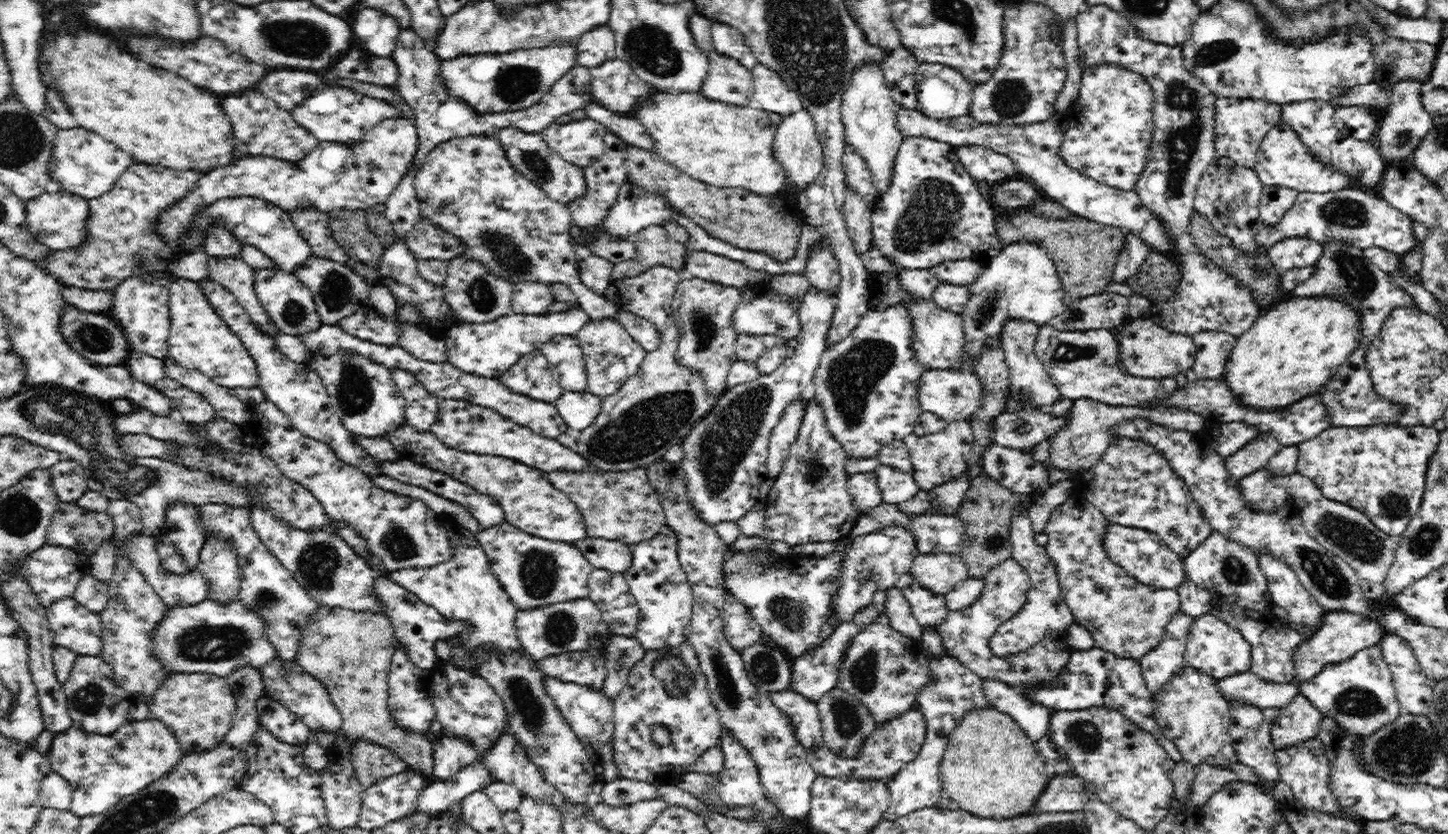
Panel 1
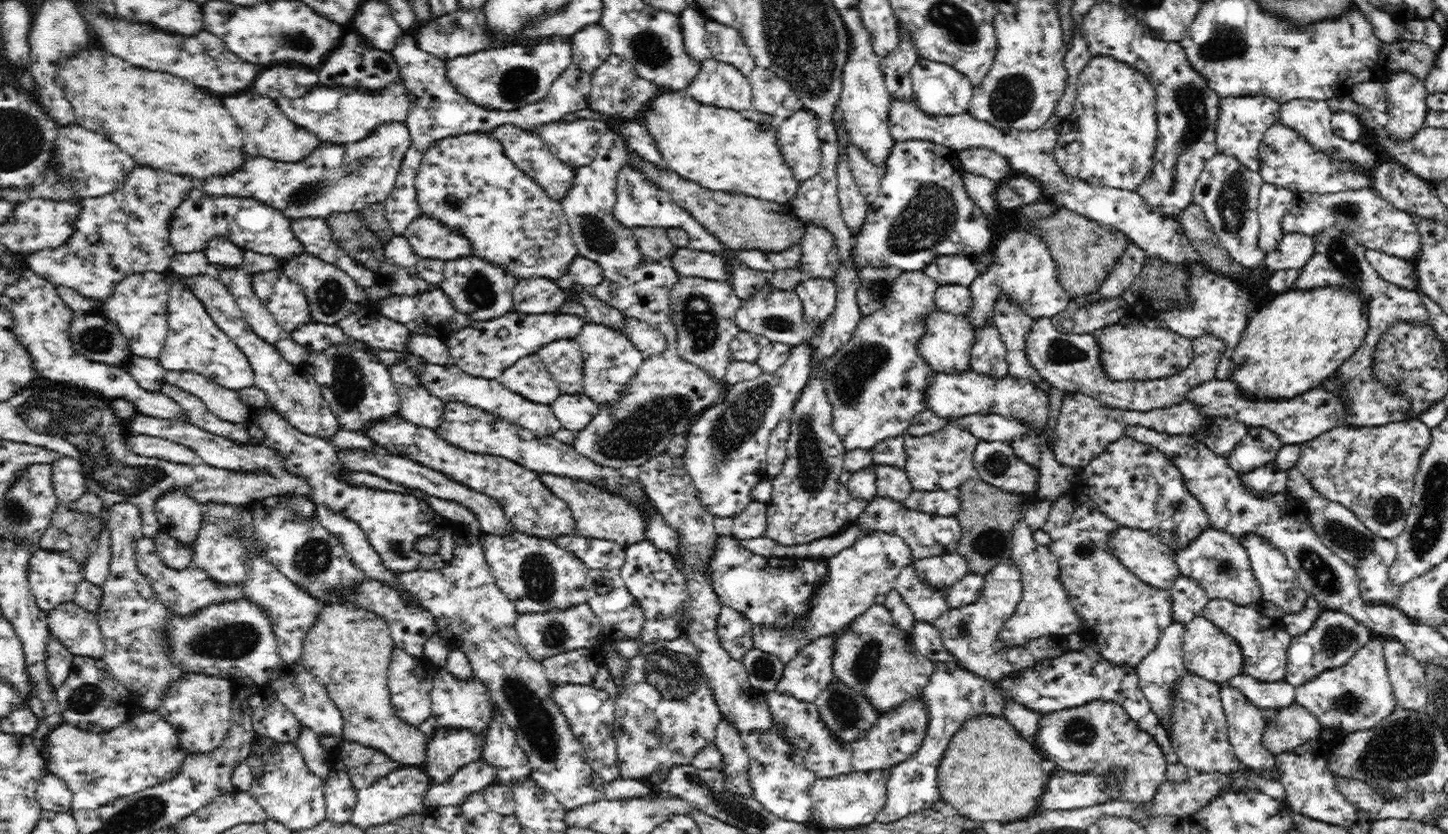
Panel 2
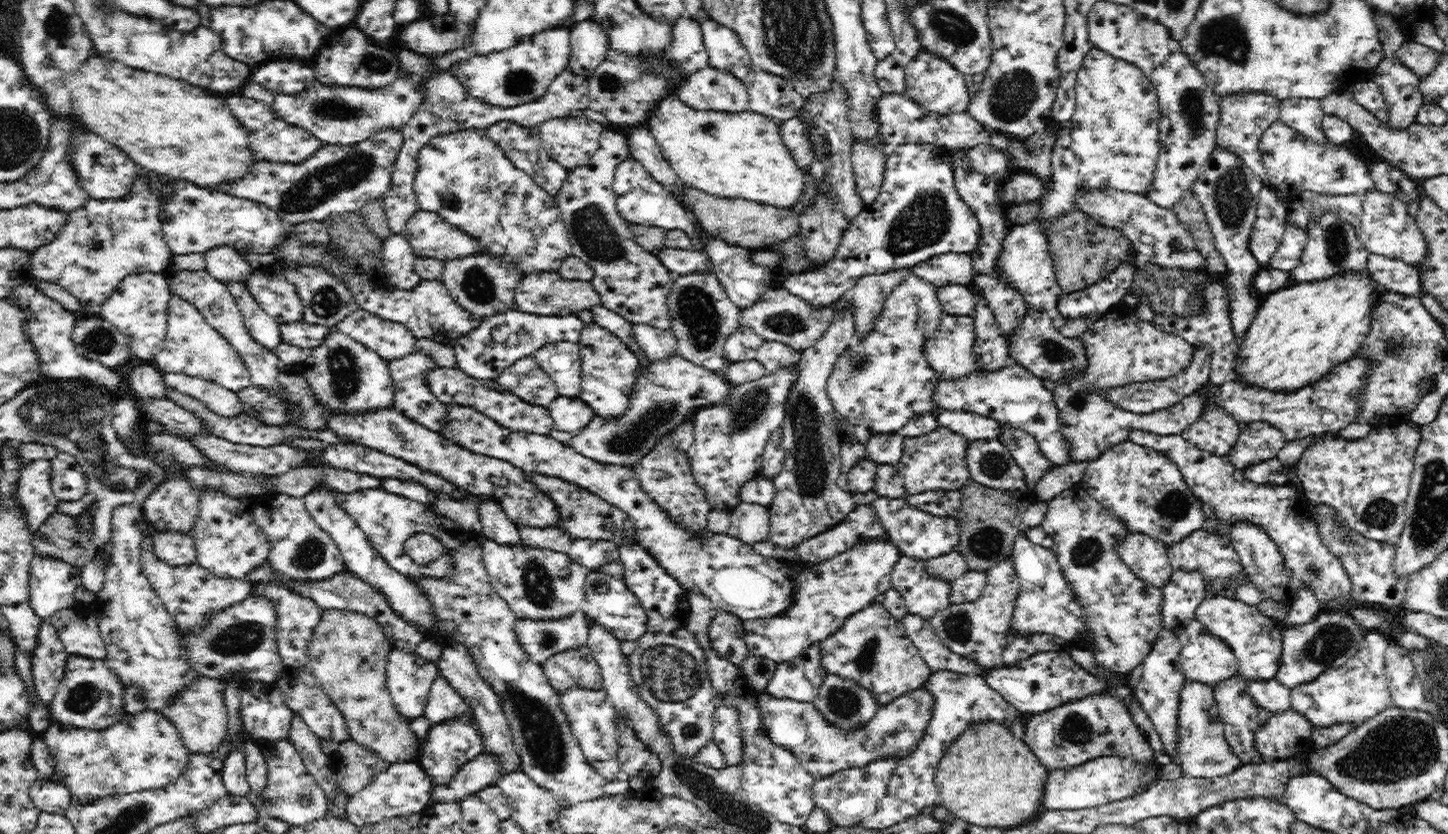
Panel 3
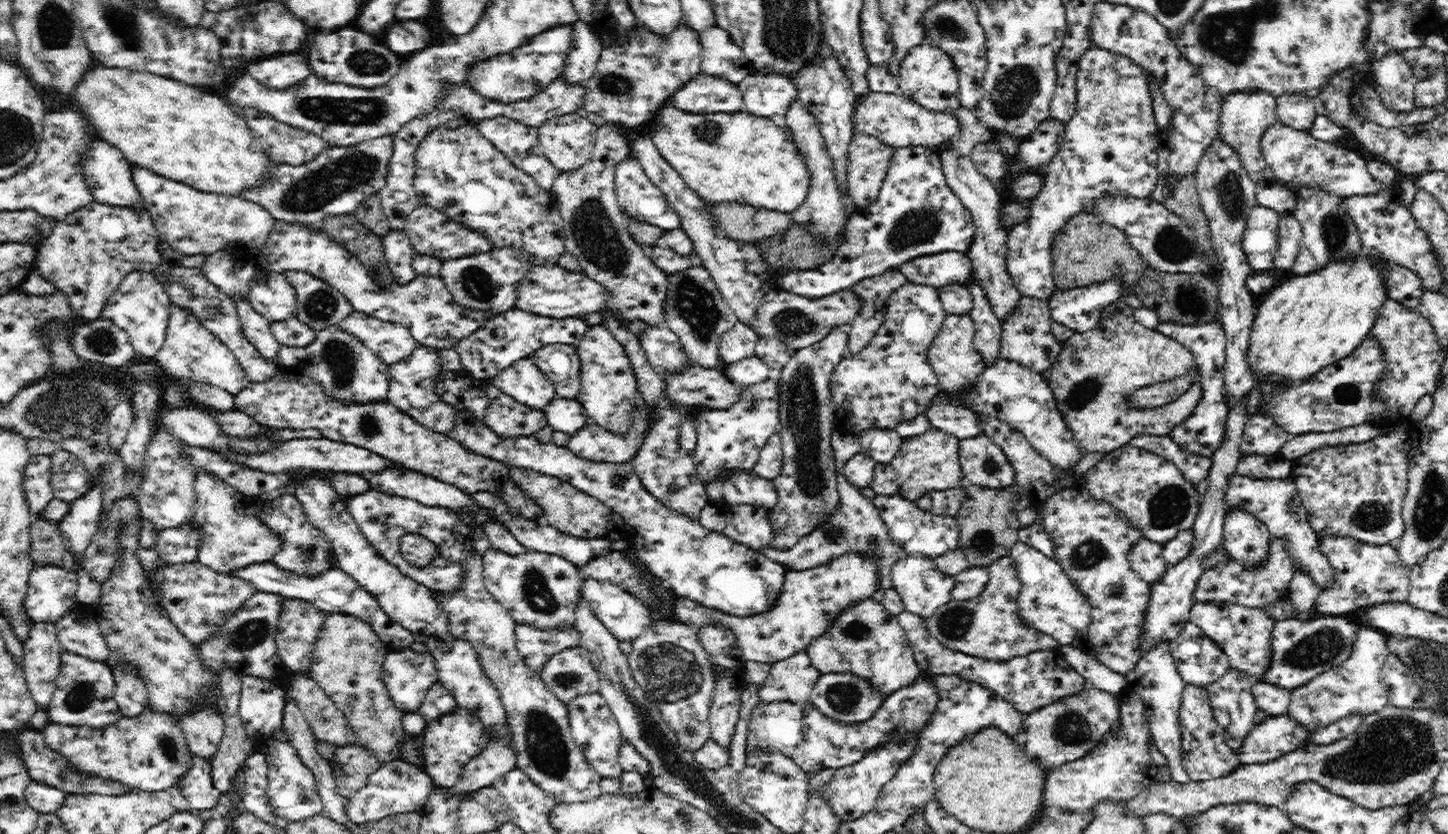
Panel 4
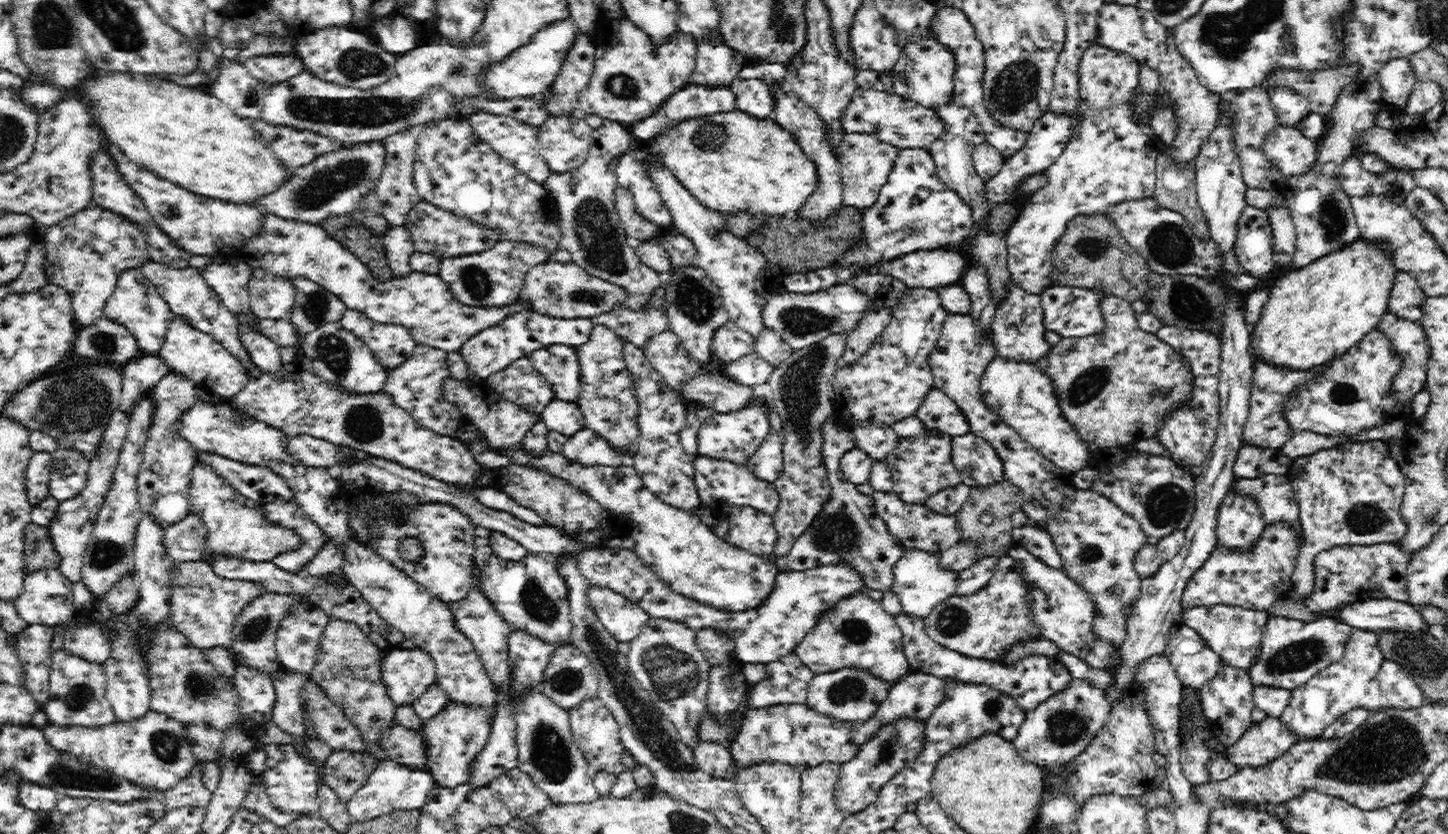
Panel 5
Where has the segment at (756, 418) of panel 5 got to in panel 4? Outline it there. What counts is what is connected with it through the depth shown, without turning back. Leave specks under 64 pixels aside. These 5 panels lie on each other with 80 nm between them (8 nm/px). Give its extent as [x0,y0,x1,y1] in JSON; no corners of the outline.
[691,379,780,484]

